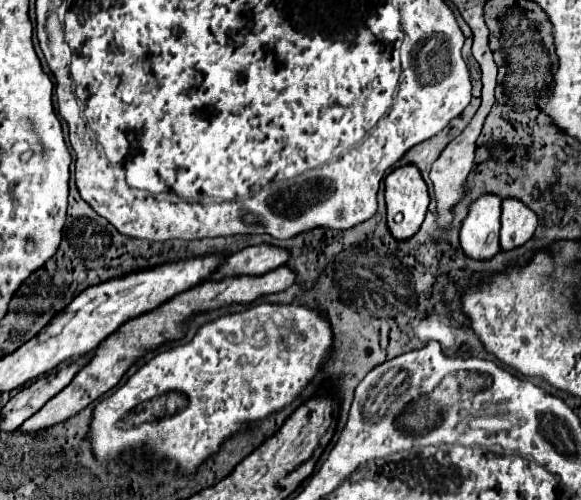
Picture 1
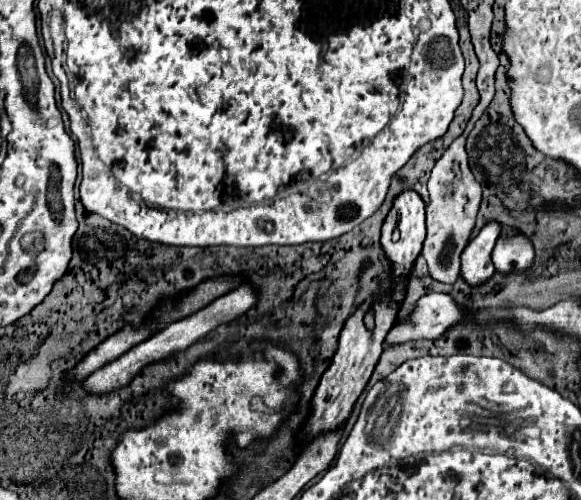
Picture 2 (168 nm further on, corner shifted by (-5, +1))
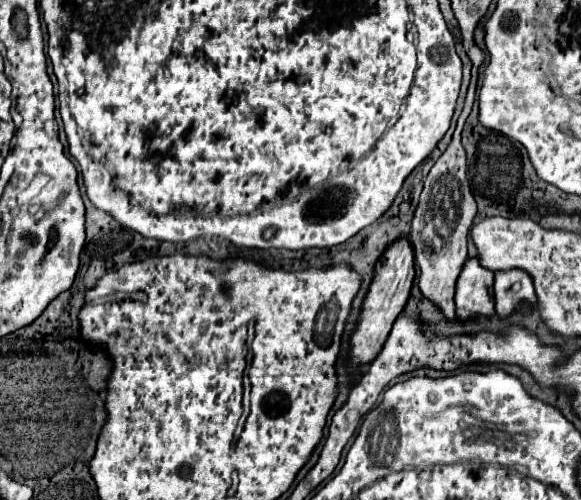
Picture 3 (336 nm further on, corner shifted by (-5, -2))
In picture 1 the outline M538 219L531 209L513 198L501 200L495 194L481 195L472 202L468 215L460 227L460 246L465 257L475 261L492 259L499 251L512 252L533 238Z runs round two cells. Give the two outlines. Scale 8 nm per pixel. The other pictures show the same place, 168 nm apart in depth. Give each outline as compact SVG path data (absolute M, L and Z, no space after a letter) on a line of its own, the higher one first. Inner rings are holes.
M495 194L481 195L472 202L460 227L460 246L465 257L487 261L500 251L501 213L502 200Z
M508 197L502 200L500 225L500 251L512 252L533 238L538 219L521 201Z

